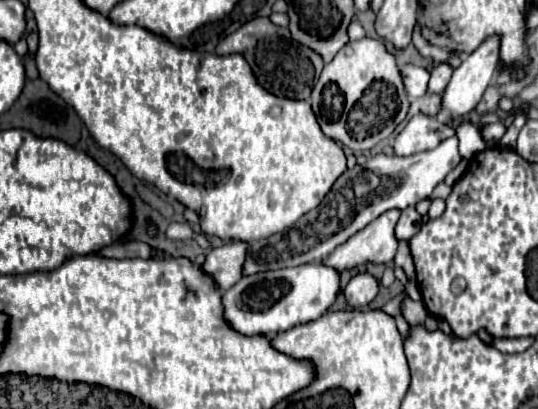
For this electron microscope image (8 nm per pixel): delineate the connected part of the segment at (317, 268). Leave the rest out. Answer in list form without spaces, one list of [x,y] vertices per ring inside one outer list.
[[[306,263],[276,271],[246,275],[238,285],[222,293],[224,317],[242,335],[276,337],[296,325],[322,317],[340,295],[340,273],[324,263]]]

